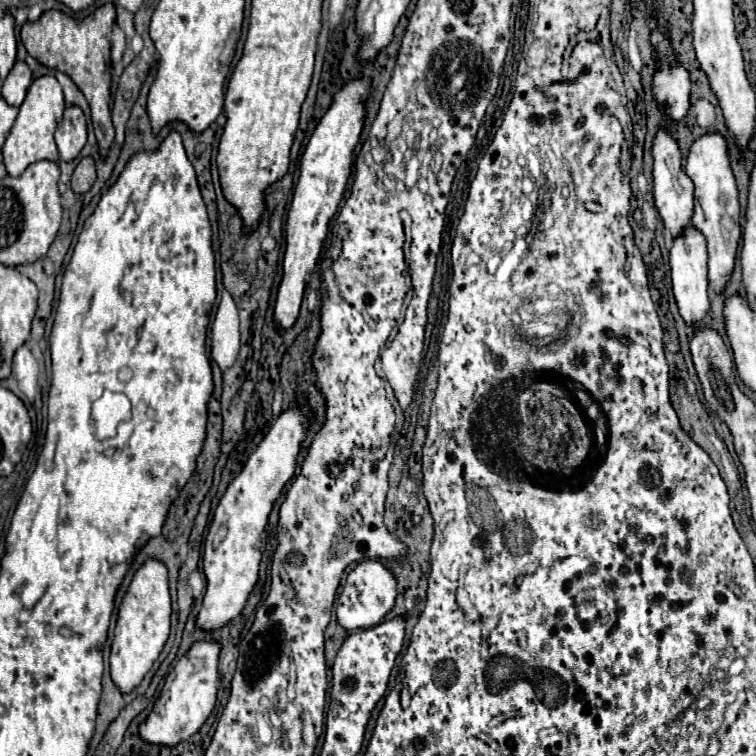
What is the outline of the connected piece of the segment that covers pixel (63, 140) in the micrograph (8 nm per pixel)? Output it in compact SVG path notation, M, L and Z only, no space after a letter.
M68 106L64 118L56 128L56 144L60 158L74 160L86 144L86 116L80 106Z

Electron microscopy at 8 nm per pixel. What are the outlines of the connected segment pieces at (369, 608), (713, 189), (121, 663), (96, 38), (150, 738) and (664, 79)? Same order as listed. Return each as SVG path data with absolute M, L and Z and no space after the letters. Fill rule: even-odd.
M364 560L360 562L346 578L346 586L336 602L336 616L342 628L356 630L376 626L394 606L396 600L396 580L388 568L382 566L380 560Z
M708 132L696 138L690 146L686 160L686 174L694 182L694 216L692 224L706 236L708 240L708 272L710 286L714 292L722 292L730 272L734 270L736 248L740 242L740 206L738 206L738 190L732 174L728 144L720 132Z
M150 558L134 572L132 582L128 584L122 604L118 608L110 650L110 674L122 692L132 692L160 656L170 634L170 612L172 608L166 564L162 560Z
M102 4L86 18L72 18L60 10L48 10L36 22L26 22L22 26L20 38L28 54L40 64L56 68L72 78L72 82L82 90L90 102L91 121L96 130L98 148L104 156L114 140L114 126L110 120L110 84L112 84L112 62L110 62L110 38L112 26L116 22L114 4Z
M194 642L192 648L178 660L174 670L168 674L152 712L144 722L138 724L138 734L142 742L172 748L200 730L200 726L206 722L216 702L218 654L220 654L218 642Z
M674 60L670 66L660 66L654 74L652 88L658 104L666 108L666 116L670 120L682 120L690 108L690 80L688 72Z

